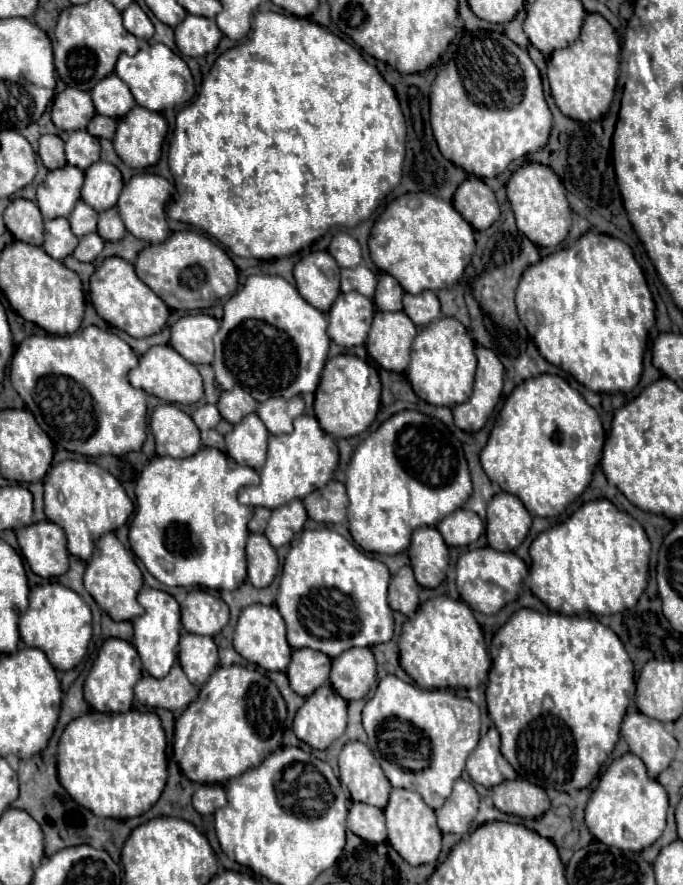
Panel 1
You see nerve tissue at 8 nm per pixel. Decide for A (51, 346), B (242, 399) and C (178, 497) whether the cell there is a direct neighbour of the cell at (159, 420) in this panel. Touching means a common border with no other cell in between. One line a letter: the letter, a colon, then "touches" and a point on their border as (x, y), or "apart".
A: touches (147, 420)
B: apart
C: touches (180, 457)

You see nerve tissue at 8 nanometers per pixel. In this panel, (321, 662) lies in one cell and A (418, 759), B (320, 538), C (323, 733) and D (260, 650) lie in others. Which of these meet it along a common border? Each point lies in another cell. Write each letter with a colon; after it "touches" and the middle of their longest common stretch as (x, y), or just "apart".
A: apart
B: touches (314, 649)
C: touches (316, 689)
D: touches (290, 660)

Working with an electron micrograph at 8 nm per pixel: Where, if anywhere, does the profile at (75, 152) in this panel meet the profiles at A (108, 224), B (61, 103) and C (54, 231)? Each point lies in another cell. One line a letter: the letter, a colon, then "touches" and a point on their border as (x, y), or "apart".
A: apart
B: touches (75, 129)
C: apart

